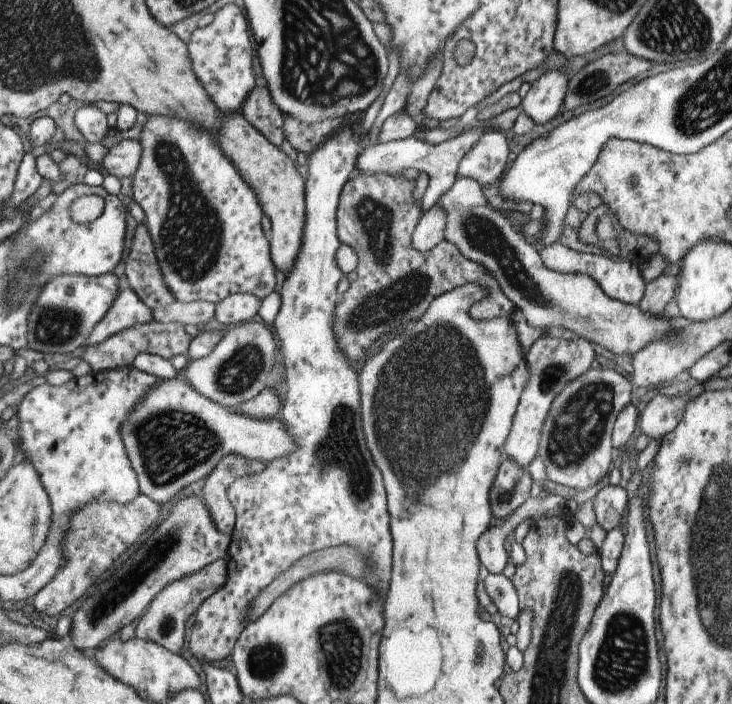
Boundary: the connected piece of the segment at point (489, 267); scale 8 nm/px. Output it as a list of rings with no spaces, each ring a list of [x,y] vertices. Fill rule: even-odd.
[[[456,177],[452,182],[452,185],[445,191],[439,198],[437,204],[441,206],[441,208],[445,211],[446,214],[446,225],[444,230],[444,239],[449,241],[451,244],[455,245],[455,248],[470,261],[476,262],[477,264],[483,265],[487,272],[492,275],[492,278],[497,282],[501,293],[511,302],[514,307],[516,307],[522,314],[523,318],[525,318],[525,322],[529,324],[532,328],[541,328],[543,330],[547,330],[551,328],[551,326],[555,326],[555,328],[561,328],[565,332],[571,331],[571,333],[576,334],[577,336],[581,336],[584,340],[587,340],[589,343],[599,344],[599,346],[603,346],[603,348],[609,350],[614,355],[626,355],[627,357],[631,357],[633,354],[637,353],[637,350],[643,348],[643,346],[647,346],[649,342],[661,341],[662,339],[669,339],[673,334],[675,328],[673,324],[669,321],[668,318],[663,317],[663,315],[657,315],[655,318],[651,316],[651,314],[643,314],[641,310],[639,310],[637,305],[631,304],[621,304],[621,302],[617,302],[617,300],[613,300],[606,296],[597,284],[589,278],[588,274],[583,273],[558,273],[555,271],[550,271],[540,259],[539,253],[535,250],[533,245],[527,244],[524,239],[524,235],[520,230],[513,230],[511,224],[507,220],[505,216],[499,214],[498,211],[493,210],[491,206],[487,203],[483,192],[481,191],[481,187],[475,182],[472,178],[469,177]]]

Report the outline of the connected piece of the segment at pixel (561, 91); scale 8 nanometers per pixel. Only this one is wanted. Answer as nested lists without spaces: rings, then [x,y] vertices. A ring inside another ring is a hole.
[[[549,70],[530,83],[529,89],[520,100],[521,110],[534,124],[551,120],[565,98],[569,79],[559,70]]]

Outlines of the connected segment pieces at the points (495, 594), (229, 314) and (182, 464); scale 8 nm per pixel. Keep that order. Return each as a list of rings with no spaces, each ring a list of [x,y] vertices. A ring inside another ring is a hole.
[[[487,574],[484,578],[486,593],[501,616],[517,618],[519,603],[514,586],[510,579],[501,575]]]
[[[248,293],[231,294],[214,306],[214,318],[224,325],[248,322],[257,314],[260,302]]]
[[[176,378],[159,379],[149,386],[119,426],[119,434],[135,472],[138,490],[158,505],[167,502],[191,482],[211,474],[215,464],[227,454],[267,463],[295,450],[293,440],[281,422],[255,420],[229,412]]]

